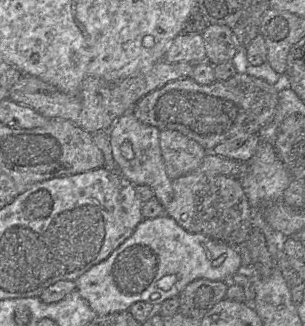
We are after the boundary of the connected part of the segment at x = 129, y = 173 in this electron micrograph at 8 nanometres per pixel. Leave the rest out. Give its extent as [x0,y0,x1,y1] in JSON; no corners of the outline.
[108,112,173,207]

